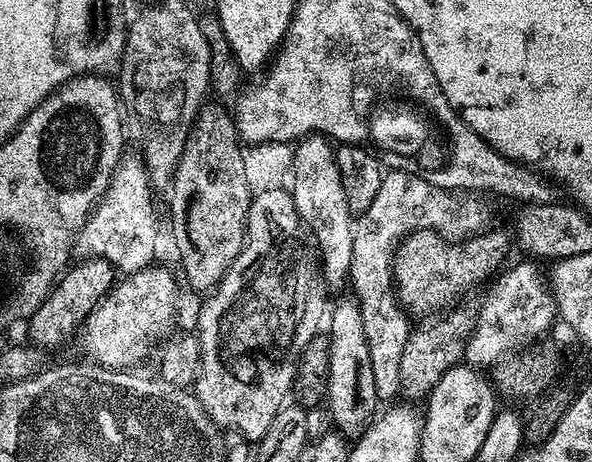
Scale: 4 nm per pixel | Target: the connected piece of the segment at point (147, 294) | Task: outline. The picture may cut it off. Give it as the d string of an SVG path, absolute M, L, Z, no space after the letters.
M151 263L145 269L123 276L87 315L80 338L82 349L91 362L105 369L130 371L138 367L134 365L148 360L150 352L154 348L157 350L171 336L176 325L179 278L176 273L174 278L172 270L158 264Z

